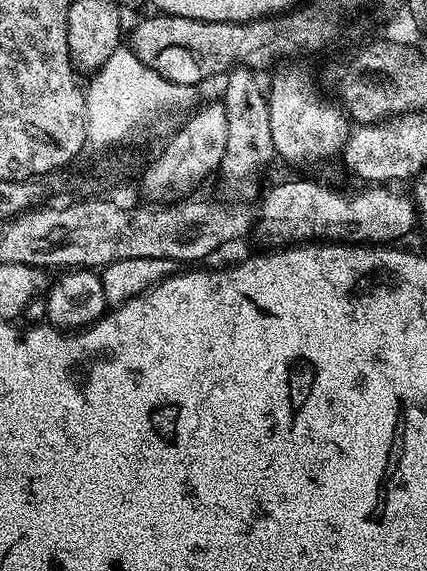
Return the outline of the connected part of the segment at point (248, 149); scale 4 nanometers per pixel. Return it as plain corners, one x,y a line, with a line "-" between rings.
236,67
226,74
221,94
229,127
225,142
225,159
221,159
217,173
219,177
223,176
224,187
235,196
235,199
242,199
247,203
254,202
255,192
256,197
260,192
259,185
255,182
259,172
277,157
273,147
273,134
269,128
267,94
264,86
259,86
259,81
255,77
258,76
252,70

